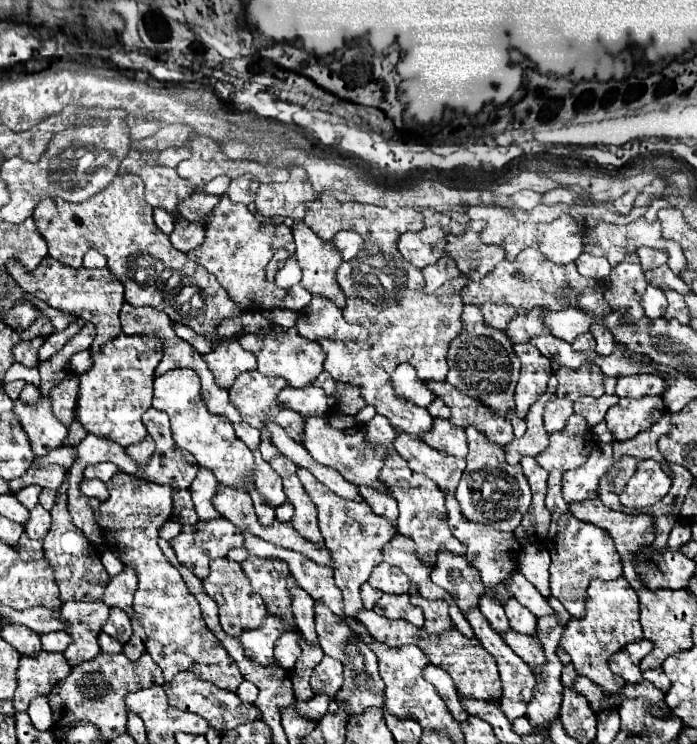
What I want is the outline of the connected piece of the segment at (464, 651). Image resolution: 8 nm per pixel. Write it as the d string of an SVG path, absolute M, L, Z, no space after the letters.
M364 610L364 616L360 616L360 622L368 628L370 634L374 634L374 636L384 634L382 642L388 646L394 646L394 648L404 646L404 644L418 646L434 666L440 666L442 670L446 670L452 676L456 690L462 698L488 700L488 696L500 696L500 676L498 676L496 662L492 660L492 656L488 652L484 652L484 646L476 638L474 640L464 638L458 630L444 632L444 636L428 634L422 628L408 624L406 620L390 620L390 618L374 614L372 610Z

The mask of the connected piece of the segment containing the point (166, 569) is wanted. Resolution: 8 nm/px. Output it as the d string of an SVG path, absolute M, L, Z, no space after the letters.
M118 472L114 480L108 482L108 492L108 500L100 504L94 518L100 528L104 528L108 550L118 556L124 566L132 566L136 570L138 588L134 592L132 618L140 622L146 632L146 650L162 668L166 680L172 680L180 670L190 670L200 680L208 680L218 688L236 692L244 680L236 662L228 656L212 630L206 628L196 598L188 592L180 572L166 560L158 546L160 526L172 514L172 488Z

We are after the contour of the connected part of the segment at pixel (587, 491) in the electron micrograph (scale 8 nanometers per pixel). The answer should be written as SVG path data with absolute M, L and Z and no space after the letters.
M596 444L586 464L562 476L562 496L568 504L596 498L600 478L612 468L612 444Z

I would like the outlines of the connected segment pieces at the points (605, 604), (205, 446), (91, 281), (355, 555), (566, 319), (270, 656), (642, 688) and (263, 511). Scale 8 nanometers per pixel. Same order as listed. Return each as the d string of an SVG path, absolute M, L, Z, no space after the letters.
M596 578L588 586L588 598L584 604L586 604L586 616L570 618L558 646L572 658L572 666L580 676L586 676L590 682L600 686L600 690L606 696L618 696L620 688L626 682L622 676L616 676L608 668L608 660L626 644L642 640L642 628L638 622L638 596L630 588L626 578L608 582Z
M178 368L178 370L166 372L164 376L158 376L154 380L152 406L170 416L172 436L174 436L174 442L178 448L188 450L200 466L212 468L216 472L216 480L220 480L220 484L248 492L246 478L256 476L254 456L246 448L246 444L236 438L234 428L232 428L232 424L228 424L228 420L224 420L216 414L210 414L208 408L204 408L204 404L200 400L200 378L196 376L196 372L192 372L188 368Z
M44 258L40 266L30 274L20 268L20 264L12 264L12 274L16 276L16 282L22 286L22 290L34 294L36 298L44 300L48 306L58 308L62 312L74 312L76 316L84 318L86 322L92 322L96 326L96 338L92 346L88 348L92 354L98 354L102 350L102 344L110 342L120 334L120 306L124 302L124 288L116 276L108 268L100 270L88 270L88 268L68 268L52 258Z
M298 468L298 478L318 508L318 524L324 536L324 546L328 546L334 560L334 582L344 598L344 616L358 620L358 612L364 610L360 600L360 586L368 580L374 566L382 562L382 546L388 544L398 534L398 530L388 518L372 512L368 504L344 500L324 488L324 484L320 484L306 468Z
M566 308L560 312L548 310L542 316L542 322L552 332L552 336L562 338L562 340L570 340L570 342L574 342L576 336L588 332L590 320L592 318L586 312L580 312L578 308Z
M268 614L260 628L244 630L240 634L240 644L244 648L246 658L260 666L276 668L278 662L274 660L274 646L278 642L278 638L288 630L294 630L294 626L286 624L280 616Z
M640 682L640 684L626 684L622 688L622 696L624 698L632 698L632 696L644 696L648 700L660 700L660 704L664 702L664 692L660 692L654 684L650 682Z
M252 484L250 496L252 496L252 500L254 500L254 510L256 510L258 522L260 522L262 526L272 526L272 522L274 522L274 510L268 508L268 504L264 504L264 502L260 500L260 494L254 490L254 484Z

